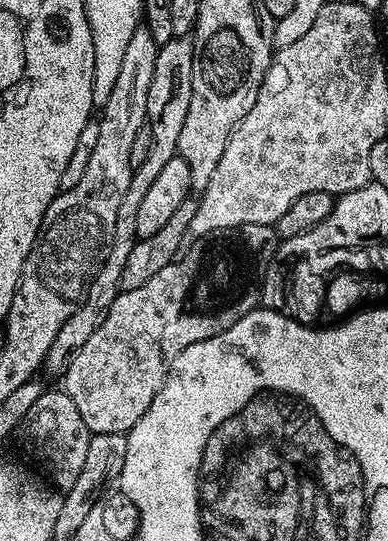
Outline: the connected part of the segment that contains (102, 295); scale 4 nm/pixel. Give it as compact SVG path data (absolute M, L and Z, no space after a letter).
M174 37L169 43L159 44L154 61L154 77L150 77L150 93L146 97L148 118L146 125L150 129L150 154L142 165L134 168L130 177L130 185L122 196L122 206L118 209L118 222L114 224L114 241L110 245L110 253L106 261L98 269L94 281L90 285L84 304L77 309L62 325L58 337L54 337L54 345L50 345L44 358L43 370L50 375L62 377L68 368L68 362L75 357L78 349L86 345L86 340L94 334L94 329L106 321L106 313L110 313L110 305L121 293L120 278L126 260L136 244L138 233L138 209L146 197L150 184L158 178L158 173L178 153L178 136L182 134L182 125L186 121L186 113L190 110L190 93L194 85L194 45L191 38Z

